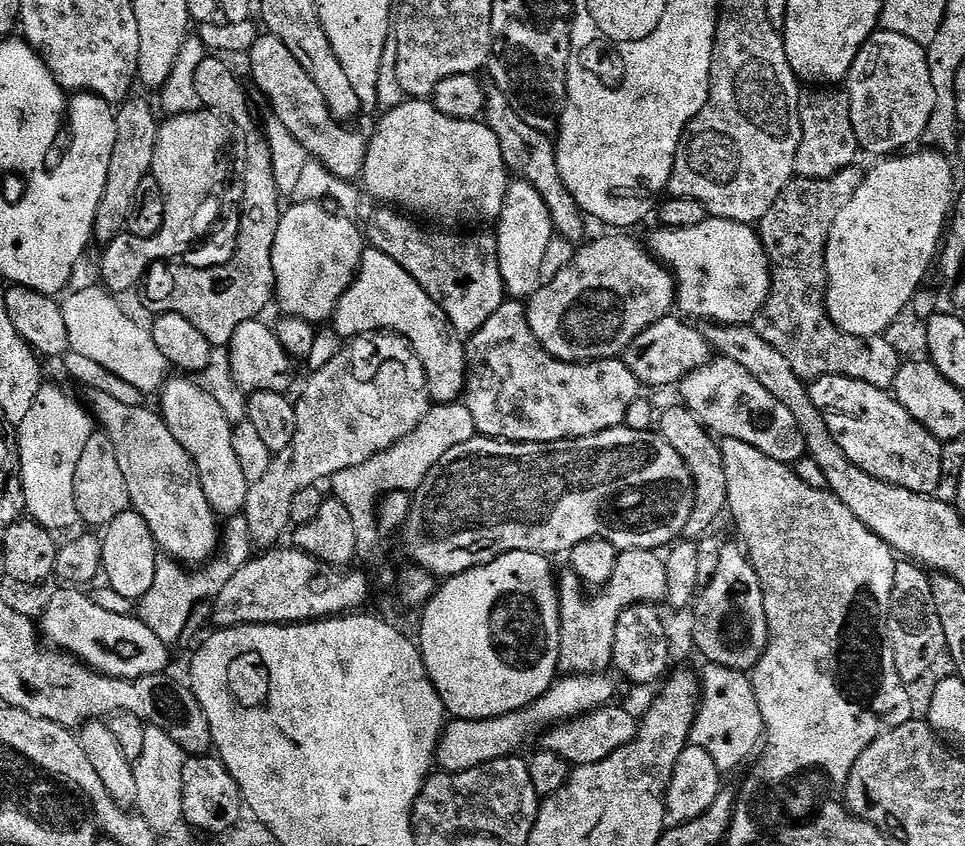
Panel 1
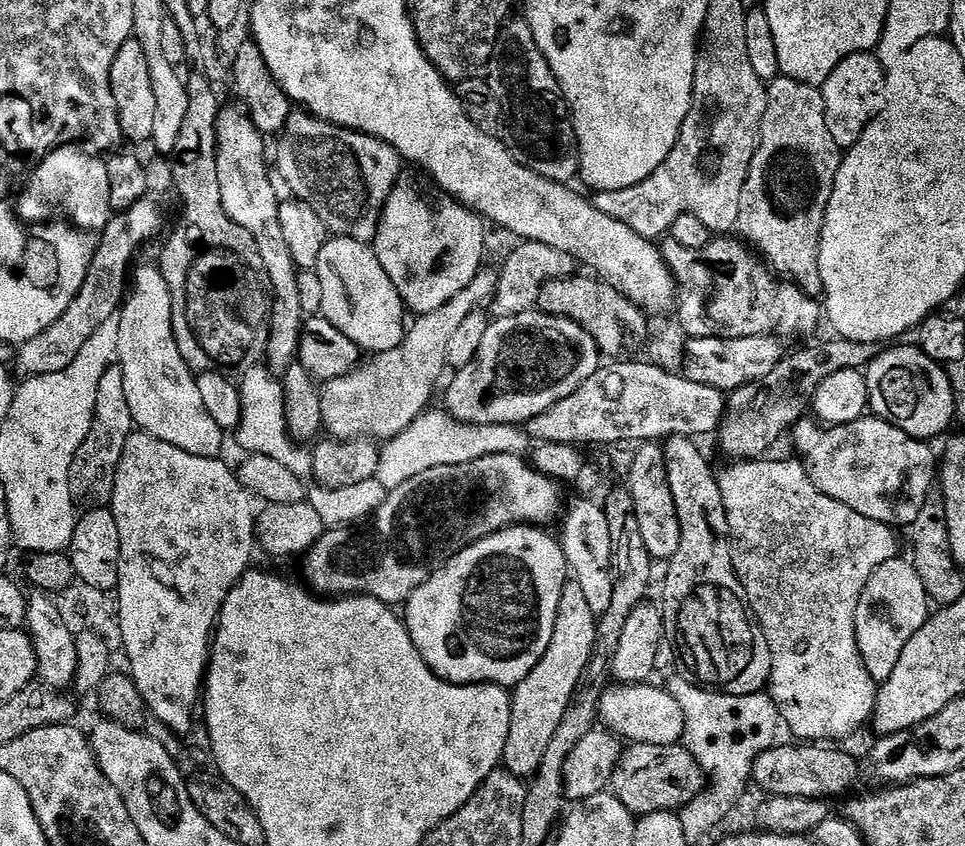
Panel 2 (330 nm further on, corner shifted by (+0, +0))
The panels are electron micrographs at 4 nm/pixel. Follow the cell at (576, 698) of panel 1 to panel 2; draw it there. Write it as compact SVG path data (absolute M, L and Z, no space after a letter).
M617 683L616 688L605 687L600 696L600 720L603 727L632 744L670 746L684 738L682 706L668 692L667 687L655 688L655 683Z

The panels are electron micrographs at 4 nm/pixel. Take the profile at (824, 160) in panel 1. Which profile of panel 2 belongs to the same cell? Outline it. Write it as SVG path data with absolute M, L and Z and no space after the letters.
M780 74L767 85L767 89L768 105L760 123L760 142L750 162L746 186L742 186L738 232L763 257L773 273L787 278L809 296L816 298L824 291L818 266L820 235L824 229L830 194L834 190L834 178L840 169L842 149L830 135L830 126L826 126L824 94L819 87Z

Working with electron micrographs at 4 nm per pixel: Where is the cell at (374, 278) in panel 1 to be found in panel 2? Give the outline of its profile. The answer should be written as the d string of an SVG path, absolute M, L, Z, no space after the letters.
M345 236L329 238L322 246L322 254L318 254L318 262L314 271L318 281L322 282L323 301L321 313L323 319L329 320L335 328L342 330L350 342L357 344L368 354L389 352L397 348L406 335L406 309L394 282L390 282L390 274L382 270L382 262L378 262L375 251L369 245L351 240Z

